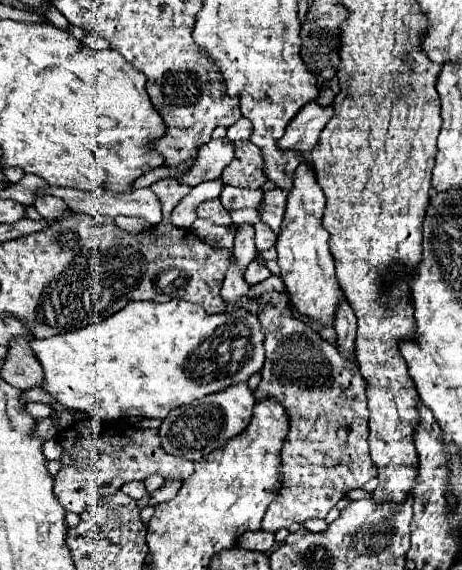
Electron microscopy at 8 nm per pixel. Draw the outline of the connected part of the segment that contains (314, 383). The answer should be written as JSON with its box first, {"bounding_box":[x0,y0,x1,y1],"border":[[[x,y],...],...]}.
{"bounding_box":[255,291,377,531],"border":[[[273,291],[263,293],[255,299],[261,303],[261,311],[257,313],[257,319],[265,333],[265,365],[261,369],[263,381],[255,389],[257,401],[271,395],[275,397],[289,413],[289,433],[285,437],[285,445],[281,451],[283,461],[283,485],[281,491],[267,509],[267,515],[263,517],[261,529],[265,531],[277,531],[283,527],[289,527],[291,523],[303,523],[309,519],[325,519],[331,507],[337,505],[339,499],[343,499],[351,489],[363,487],[371,477],[377,475],[377,467],[371,461],[369,447],[367,447],[367,435],[369,435],[369,411],[367,411],[367,383],[363,381],[363,375],[359,375],[359,367],[355,361],[343,359],[335,345],[325,341],[317,331],[313,331],[303,321],[299,323],[297,317],[291,313],[291,305],[285,293]]]}

